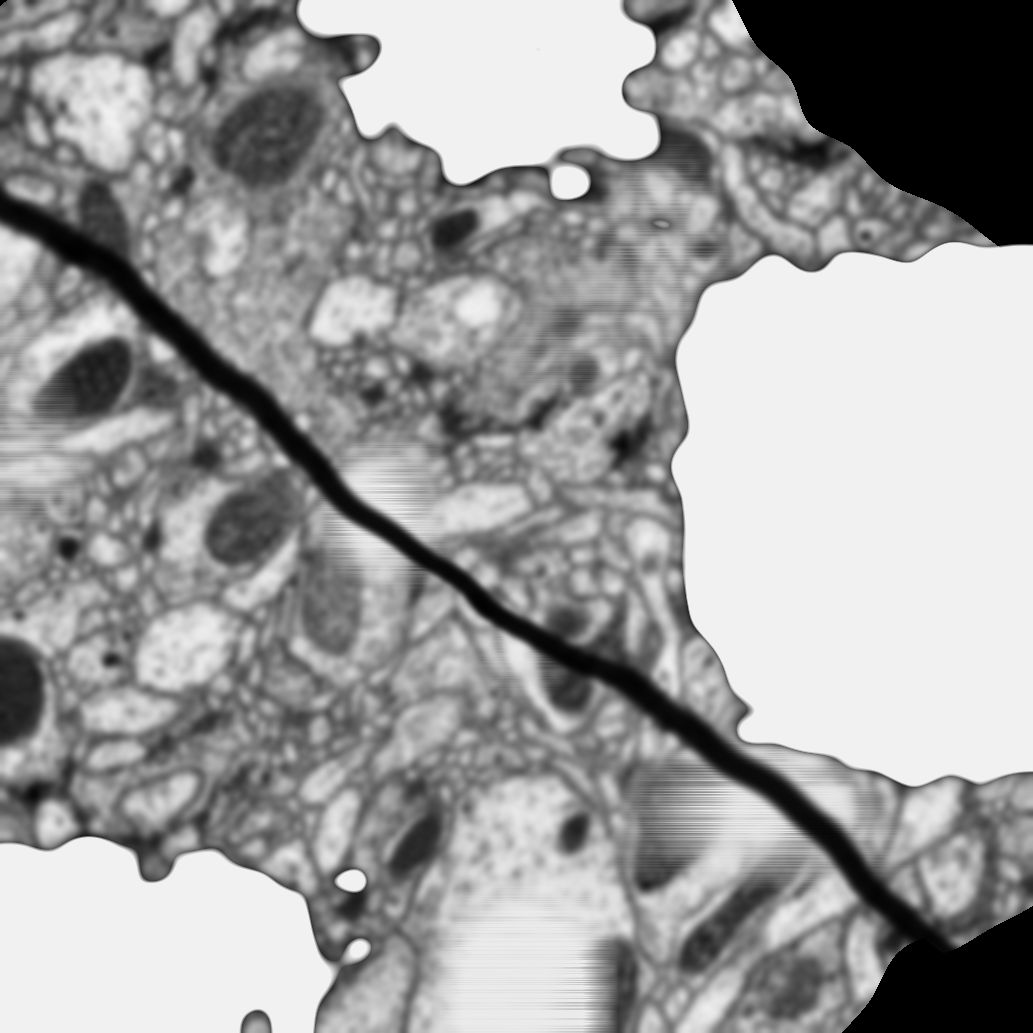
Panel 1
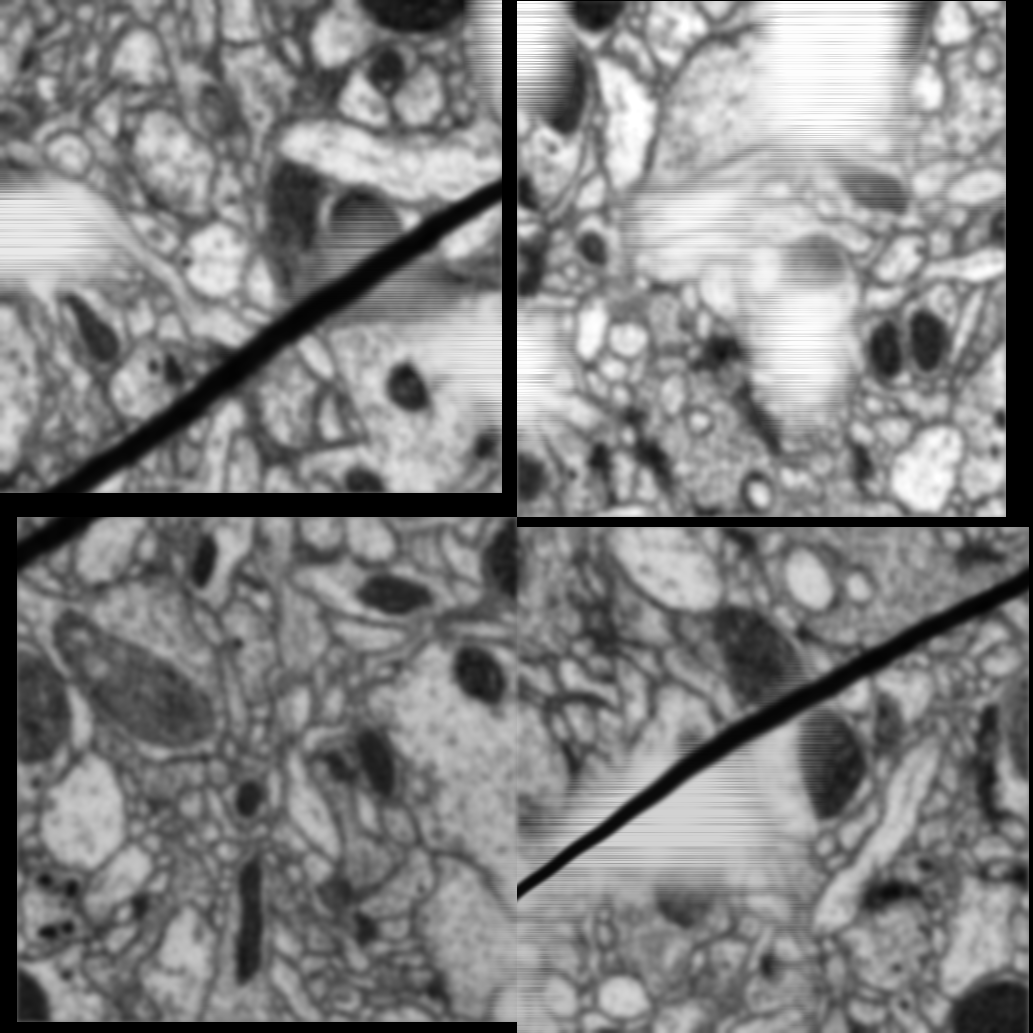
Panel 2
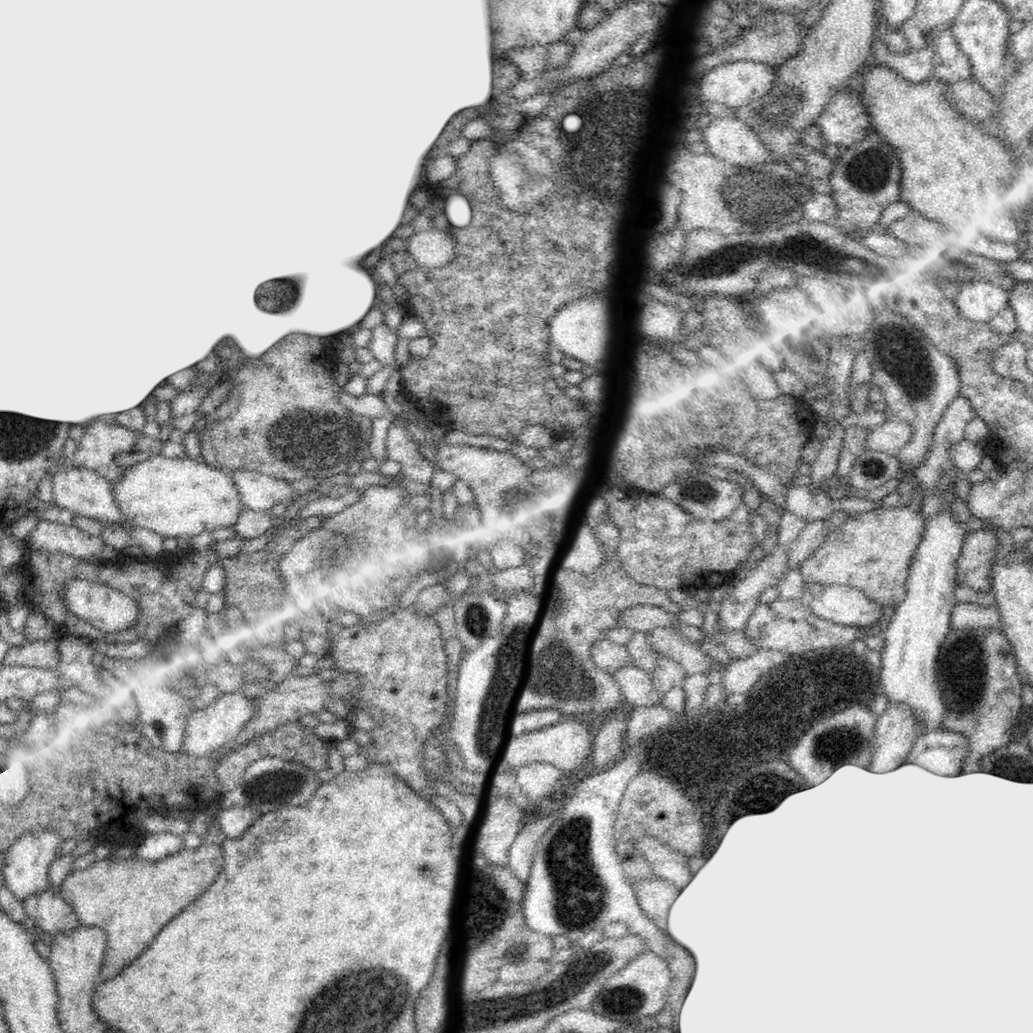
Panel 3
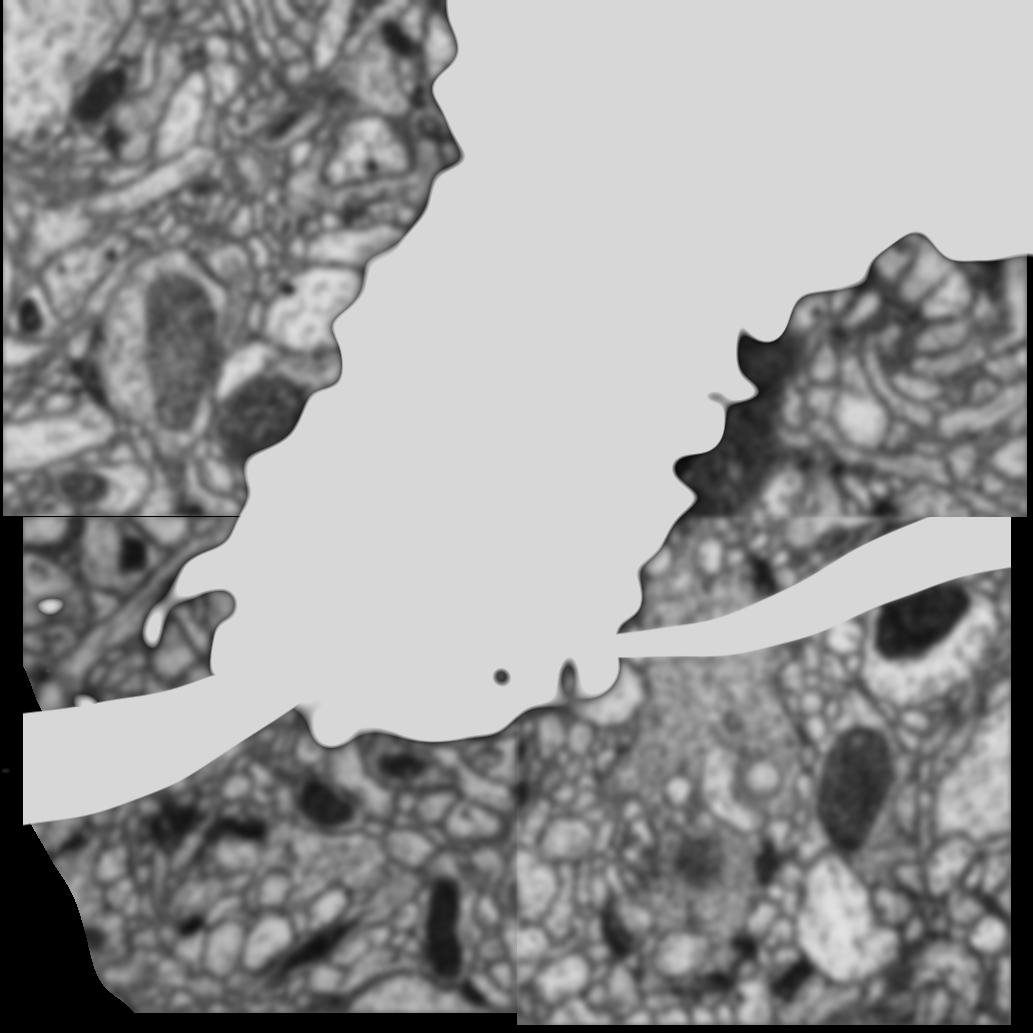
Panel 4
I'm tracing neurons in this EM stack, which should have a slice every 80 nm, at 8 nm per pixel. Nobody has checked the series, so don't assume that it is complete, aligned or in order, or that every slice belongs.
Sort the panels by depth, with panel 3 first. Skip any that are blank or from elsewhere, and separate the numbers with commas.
3, 1, 4, 2

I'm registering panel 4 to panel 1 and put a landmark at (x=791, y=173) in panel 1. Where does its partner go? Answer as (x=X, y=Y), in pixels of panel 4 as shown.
(x=225, y=789)

